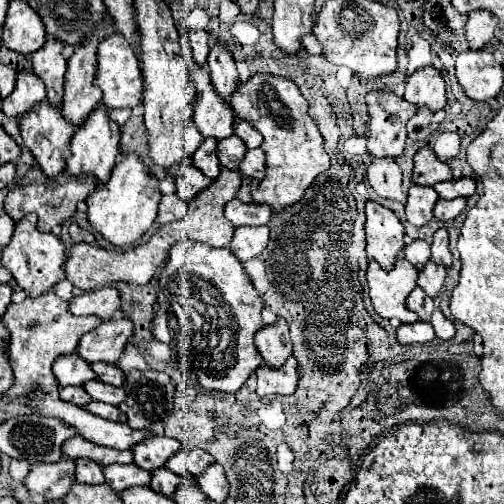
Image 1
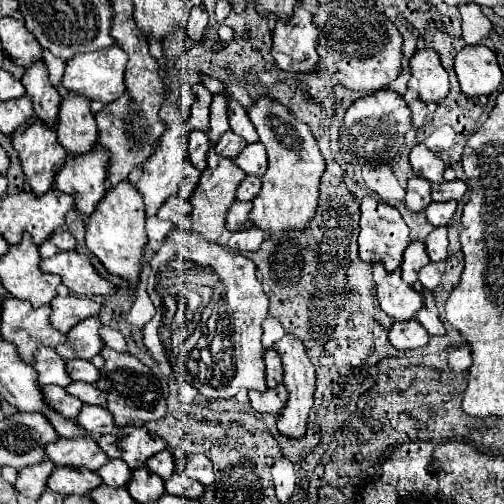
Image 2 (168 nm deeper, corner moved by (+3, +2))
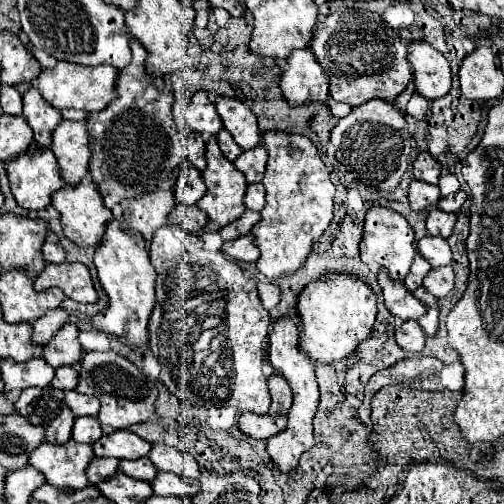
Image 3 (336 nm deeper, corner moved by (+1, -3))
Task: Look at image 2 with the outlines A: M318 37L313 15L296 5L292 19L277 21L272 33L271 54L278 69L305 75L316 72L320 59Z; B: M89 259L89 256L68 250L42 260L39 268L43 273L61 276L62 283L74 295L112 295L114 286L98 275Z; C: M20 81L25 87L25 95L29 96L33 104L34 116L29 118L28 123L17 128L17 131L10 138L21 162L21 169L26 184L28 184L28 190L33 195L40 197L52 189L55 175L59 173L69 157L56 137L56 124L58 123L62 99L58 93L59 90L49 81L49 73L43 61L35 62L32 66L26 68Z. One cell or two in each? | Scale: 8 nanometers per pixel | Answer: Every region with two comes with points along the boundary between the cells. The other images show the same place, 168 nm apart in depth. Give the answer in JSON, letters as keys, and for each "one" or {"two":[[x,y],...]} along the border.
{"A":"one","B":"one","C":{"two":[[34,116],[45,123],[55,129]]}}

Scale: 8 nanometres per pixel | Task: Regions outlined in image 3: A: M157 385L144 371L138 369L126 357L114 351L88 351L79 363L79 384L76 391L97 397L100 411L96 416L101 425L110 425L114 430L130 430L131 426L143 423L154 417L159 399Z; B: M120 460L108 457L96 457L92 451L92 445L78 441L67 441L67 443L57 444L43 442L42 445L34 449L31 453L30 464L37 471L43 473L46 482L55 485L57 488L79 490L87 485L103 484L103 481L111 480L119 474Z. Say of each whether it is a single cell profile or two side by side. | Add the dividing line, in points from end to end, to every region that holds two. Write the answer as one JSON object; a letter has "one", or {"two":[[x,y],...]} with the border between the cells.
{"A":"one","B":{"two":[[95,456],[86,467],[86,478],[89,484]]}}

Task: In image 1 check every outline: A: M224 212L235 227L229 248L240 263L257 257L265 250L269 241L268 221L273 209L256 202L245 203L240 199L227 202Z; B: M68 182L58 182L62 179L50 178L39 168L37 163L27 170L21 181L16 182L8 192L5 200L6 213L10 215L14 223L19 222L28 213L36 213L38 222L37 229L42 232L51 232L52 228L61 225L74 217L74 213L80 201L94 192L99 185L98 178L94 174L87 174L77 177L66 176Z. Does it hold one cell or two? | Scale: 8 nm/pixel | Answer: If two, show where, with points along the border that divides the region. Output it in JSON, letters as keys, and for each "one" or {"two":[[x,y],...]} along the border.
{"A":{"two":[[267,225],[237,225],[235,227]]},"B":"one"}

